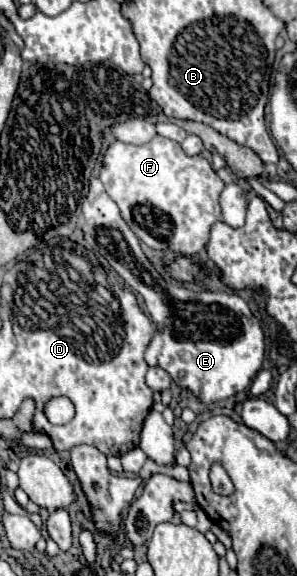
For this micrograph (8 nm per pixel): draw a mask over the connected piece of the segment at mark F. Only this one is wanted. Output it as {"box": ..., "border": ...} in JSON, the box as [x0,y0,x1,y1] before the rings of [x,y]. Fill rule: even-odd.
{"box":[99,135,225,257],"border":[[[155,135],[145,145],[113,141],[103,155],[103,167],[99,179],[105,185],[107,195],[117,203],[125,223],[129,223],[131,231],[151,249],[159,251],[171,249],[187,257],[197,255],[209,243],[209,231],[213,223],[221,219],[219,193],[223,191],[225,183],[213,171],[211,163],[201,155],[195,157],[185,155],[179,143],[165,139],[161,135]],[[135,205],[149,205],[169,215],[173,223],[169,235],[163,237],[163,231],[161,237],[157,233],[151,235],[147,229],[139,227],[131,215],[131,209]]]}

